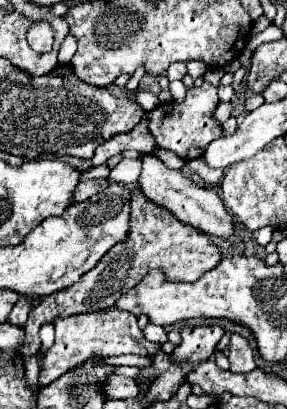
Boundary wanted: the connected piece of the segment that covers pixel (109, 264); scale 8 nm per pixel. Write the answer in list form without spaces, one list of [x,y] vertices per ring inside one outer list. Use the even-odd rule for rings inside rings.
[[[138,194],[140,200],[134,204],[134,212],[130,214],[130,230],[126,236],[126,242],[120,242],[90,270],[88,274],[82,276],[80,282],[70,286],[70,290],[62,290],[58,294],[46,296],[36,308],[32,308],[28,322],[24,326],[26,330],[26,342],[20,348],[20,354],[24,358],[38,354],[40,348],[40,336],[38,330],[42,324],[52,322],[56,316],[74,316],[82,312],[96,312],[96,310],[106,310],[114,306],[114,302],[126,294],[132,286],[136,286],[148,270],[152,268],[162,268],[166,278],[170,280],[182,280],[182,282],[196,282],[202,274],[218,266],[222,260],[220,250],[212,244],[212,240],[202,234],[200,230],[182,224],[174,216],[160,216],[160,206],[144,198],[144,194]]]

